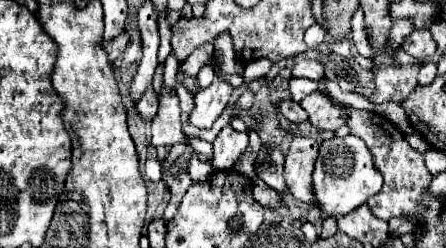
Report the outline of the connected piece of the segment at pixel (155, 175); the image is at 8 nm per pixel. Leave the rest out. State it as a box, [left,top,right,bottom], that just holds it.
[145,159,161,181]

